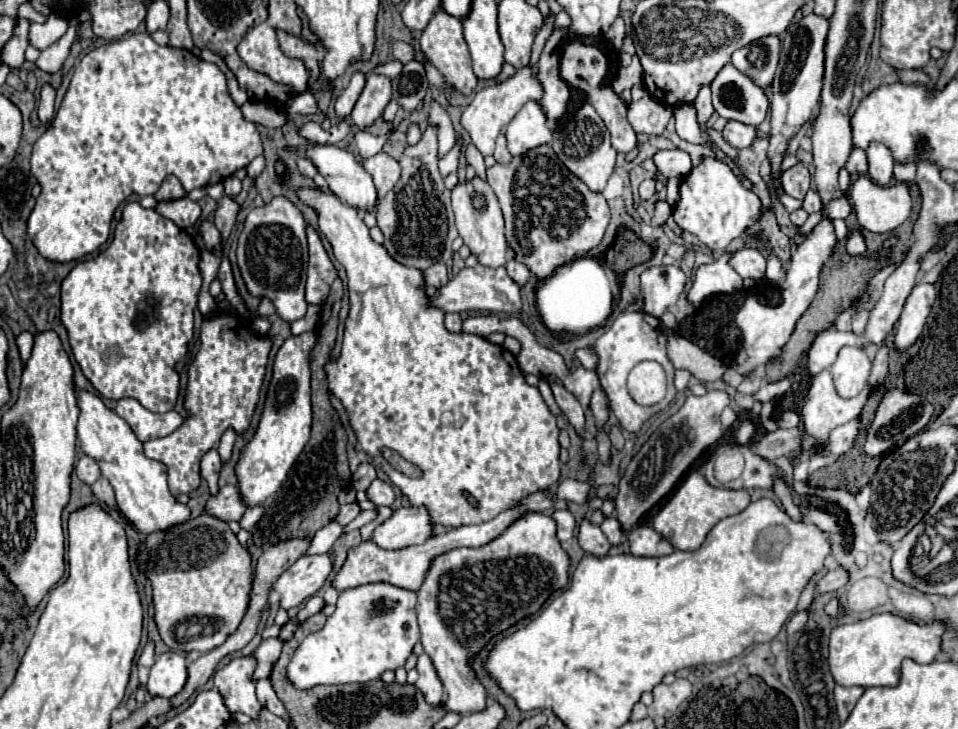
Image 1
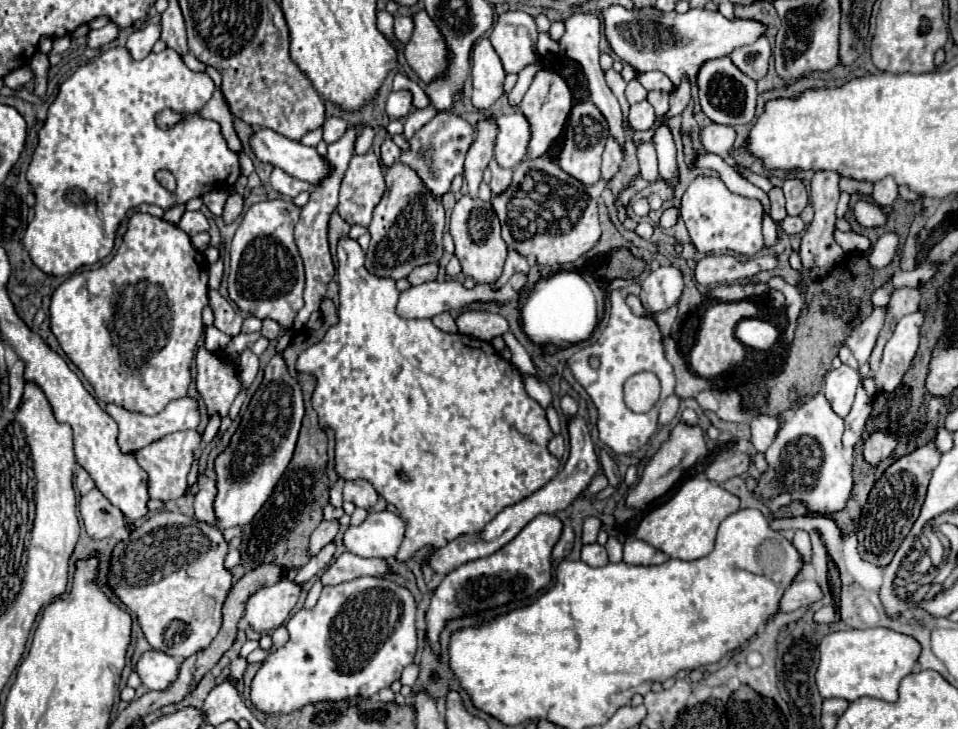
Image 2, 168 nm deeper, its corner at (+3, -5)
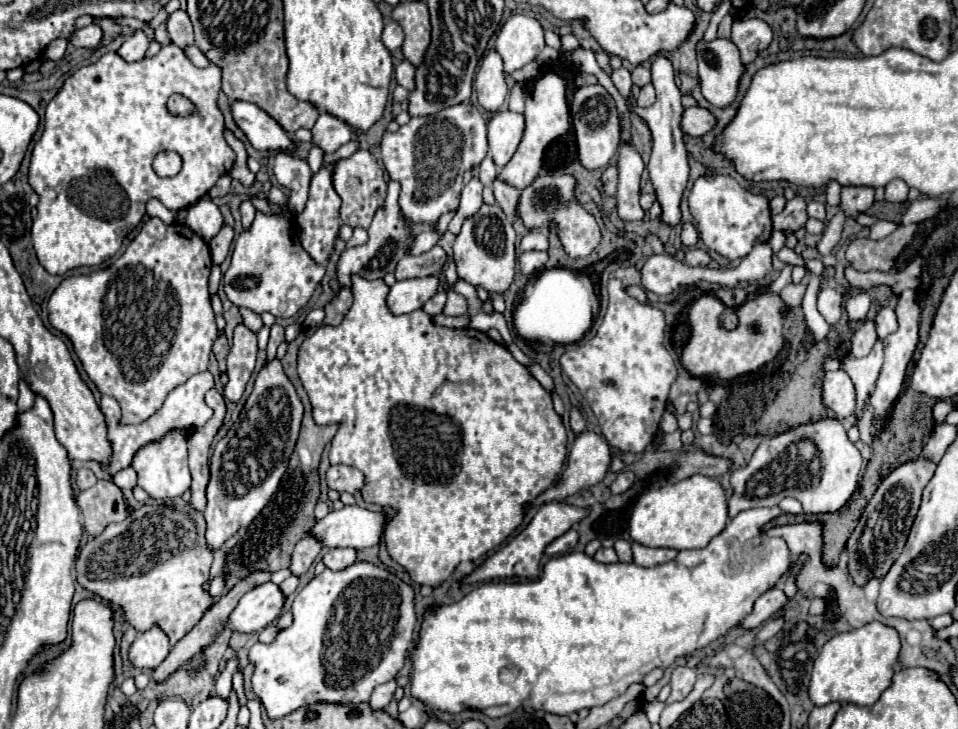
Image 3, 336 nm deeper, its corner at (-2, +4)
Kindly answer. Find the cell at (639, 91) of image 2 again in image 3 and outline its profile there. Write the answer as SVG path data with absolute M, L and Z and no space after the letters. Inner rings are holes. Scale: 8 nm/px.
M640 64L640 66L636 66L636 68L634 68L634 72L632 72L632 82L634 82L636 86L640 86L640 88L642 88L644 84L648 84L648 82L650 82L650 70L648 70L646 66L642 66L642 64Z

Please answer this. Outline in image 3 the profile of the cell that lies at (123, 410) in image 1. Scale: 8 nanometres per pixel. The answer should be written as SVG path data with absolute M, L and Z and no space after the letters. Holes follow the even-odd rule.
M208 370L190 376L184 384L176 386L176 388L168 394L164 406L162 406L152 418L148 418L146 422L136 424L136 426L120 426L120 424L118 424L118 422L120 422L120 406L118 406L118 402L116 402L114 398L110 398L110 396L102 396L102 400L100 400L100 404L102 404L100 410L102 410L104 418L106 418L106 438L108 438L110 446L112 446L110 462L108 462L108 464L102 464L102 470L104 470L106 474L114 476L116 472L120 472L120 470L124 470L124 468L128 468L128 466L132 464L134 454L136 454L144 444L150 444L150 442L154 442L154 440L162 440L162 438L164 438L168 432L172 432L172 430L192 432L192 430L196 430L196 428L202 428L202 426L212 418L212 414L214 414L212 408L206 406L206 402L204 402L204 394L206 394L212 386L214 386L214 376L212 376Z

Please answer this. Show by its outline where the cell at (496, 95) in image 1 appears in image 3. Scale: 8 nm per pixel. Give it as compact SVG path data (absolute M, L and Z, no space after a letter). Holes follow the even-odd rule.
M474 168L474 178L462 188L460 206L458 206L454 218L450 220L450 226L448 226L448 230L450 230L452 234L458 234L460 228L462 228L462 224L464 224L470 216L474 216L474 214L480 210L480 206L482 206L482 184L480 184L480 180L478 180L476 170L478 170L478 168Z

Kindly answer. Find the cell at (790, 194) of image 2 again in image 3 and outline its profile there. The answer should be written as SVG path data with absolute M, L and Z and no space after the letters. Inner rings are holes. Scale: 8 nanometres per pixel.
M796 194L794 200L790 200L784 208L784 212L772 216L774 220L774 230L782 230L782 232L798 232L804 228L808 216L806 216L806 202L800 194Z

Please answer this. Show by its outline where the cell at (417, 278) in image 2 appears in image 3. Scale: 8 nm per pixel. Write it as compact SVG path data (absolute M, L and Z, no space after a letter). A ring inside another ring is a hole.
M434 246L432 250L420 254L420 256L404 256L394 270L396 280L408 280L408 278L422 278L422 276L436 276L442 272L446 264L446 252L442 246Z

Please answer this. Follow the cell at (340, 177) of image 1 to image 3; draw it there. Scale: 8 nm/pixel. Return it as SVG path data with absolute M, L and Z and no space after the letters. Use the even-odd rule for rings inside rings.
M234 100L230 102L230 110L236 126L246 134L256 150L294 150L292 140L280 124L276 124L276 120L256 104Z

